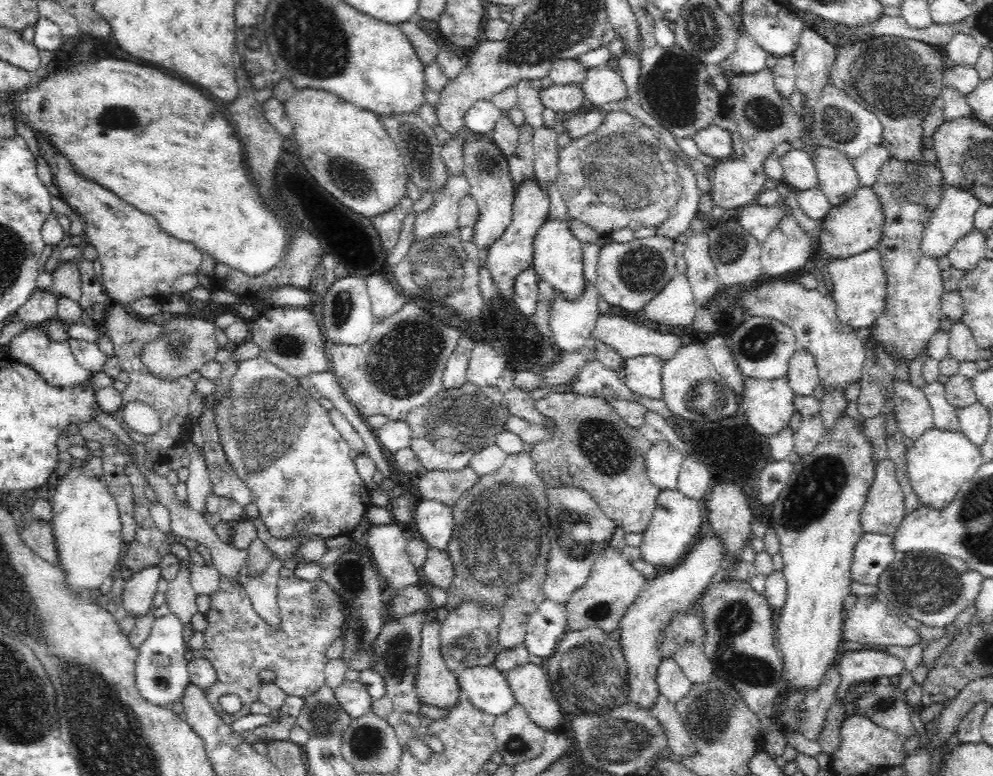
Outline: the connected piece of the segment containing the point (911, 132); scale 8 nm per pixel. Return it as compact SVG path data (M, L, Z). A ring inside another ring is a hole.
M901 36L868 37L838 50L828 84L846 91L856 102L880 119L883 128L881 144L892 158L901 162L916 163L923 160L923 120L936 98L941 96L941 90L945 88L943 76L947 66L947 59L925 42Z

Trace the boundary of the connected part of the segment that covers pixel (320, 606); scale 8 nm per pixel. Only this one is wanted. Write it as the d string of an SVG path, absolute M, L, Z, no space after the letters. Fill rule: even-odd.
M219 576L218 588L209 594L210 607L205 613L208 627L203 631L203 657L217 674L212 686L203 689L216 714L228 725L250 714L250 706L259 699L258 673L269 668L276 673L275 683L287 696L306 698L325 684L326 649L340 638L344 630L343 607L337 602L335 592L321 578L308 582L294 576L277 582L277 606L280 624L273 628L254 609L245 588L236 579ZM224 694L240 697L241 709L228 715L219 706L218 698Z

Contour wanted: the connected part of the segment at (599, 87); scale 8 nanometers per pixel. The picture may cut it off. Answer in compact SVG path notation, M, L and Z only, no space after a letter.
M598 66L587 70L586 78L581 82L586 105L600 106L608 102L618 102L628 96L626 85L615 66Z

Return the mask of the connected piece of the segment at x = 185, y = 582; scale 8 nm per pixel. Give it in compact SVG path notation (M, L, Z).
M180 561L180 570L176 577L169 581L169 587L165 592L165 602L169 606L169 612L176 615L182 625L191 623L192 617L198 612L196 597L199 594L190 584L190 573L185 561Z

